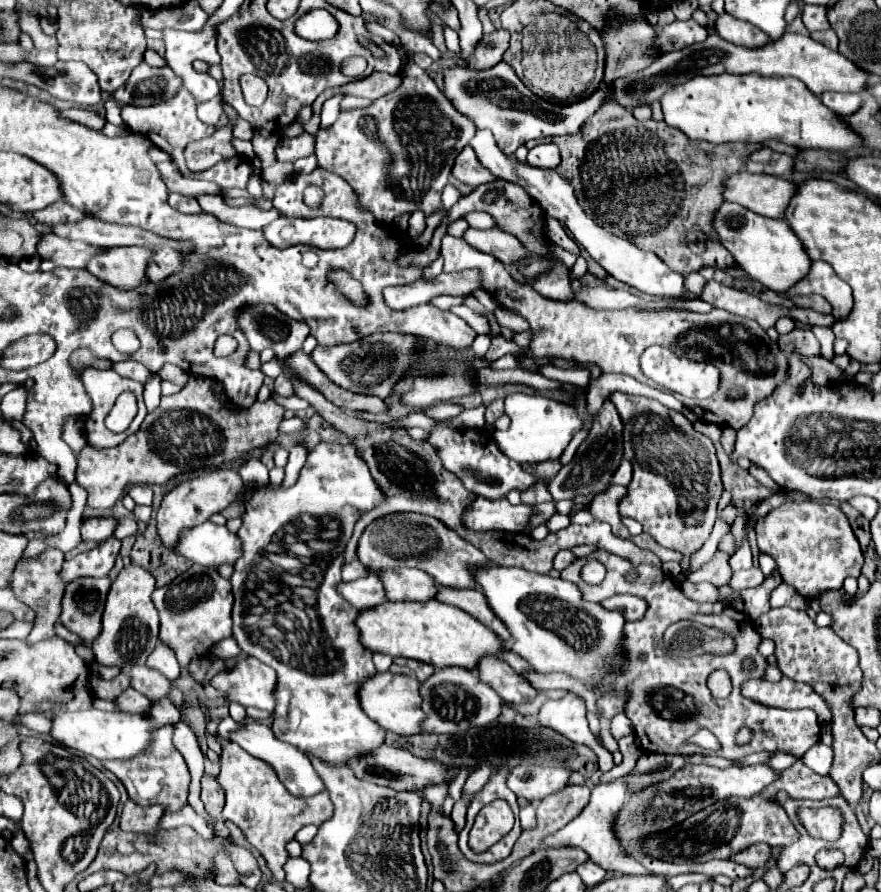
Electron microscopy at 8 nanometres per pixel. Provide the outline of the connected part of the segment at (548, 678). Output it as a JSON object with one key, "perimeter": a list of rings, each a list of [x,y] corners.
{"perimeter":[[[526,672],[526,674],[522,674],[522,676],[528,678],[530,684],[538,688],[538,690],[565,689],[579,694],[586,700],[586,707],[590,712],[600,714],[596,705],[598,696],[579,680],[576,680],[576,678],[560,672],[547,674],[540,674],[540,672],[530,672],[530,674],[528,674],[528,672]]]}

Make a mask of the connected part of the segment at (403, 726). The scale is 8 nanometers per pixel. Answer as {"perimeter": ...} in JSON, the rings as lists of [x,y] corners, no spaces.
{"perimeter":[[[378,672],[374,678],[366,680],[360,688],[360,704],[364,712],[378,722],[382,728],[392,730],[398,736],[414,736],[422,734],[422,724],[426,714],[422,712],[422,696],[420,696],[420,682],[416,676],[400,676],[392,672]]]}

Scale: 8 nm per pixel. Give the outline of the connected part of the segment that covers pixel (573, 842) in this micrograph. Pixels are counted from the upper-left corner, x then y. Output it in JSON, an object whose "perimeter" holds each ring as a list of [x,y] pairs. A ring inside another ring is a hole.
{"perimeter":[[[622,778],[614,780],[612,784],[598,784],[592,788],[592,798],[590,804],[582,810],[578,818],[574,818],[570,824],[566,824],[558,834],[546,836],[544,846],[574,846],[582,848],[592,862],[600,864],[608,872],[618,872],[618,874],[646,874],[646,868],[638,862],[632,860],[622,844],[622,840],[616,834],[616,816],[626,800],[626,782]]]}

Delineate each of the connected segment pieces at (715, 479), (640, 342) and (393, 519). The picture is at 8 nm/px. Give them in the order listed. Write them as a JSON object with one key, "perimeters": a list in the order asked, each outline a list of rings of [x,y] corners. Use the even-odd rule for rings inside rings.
{"perimeters":[[[[612,392],[608,398],[614,402],[624,422],[624,458],[628,458],[634,466],[634,478],[628,484],[628,494],[620,502],[620,514],[638,520],[644,526],[644,532],[650,534],[660,546],[680,552],[680,566],[682,570],[688,570],[692,554],[698,552],[710,538],[710,532],[718,516],[716,506],[724,490],[716,448],[710,438],[694,430],[692,422],[684,414],[662,406],[658,400],[630,396],[624,392]]],[[[450,234],[442,238],[442,256],[444,272],[460,272],[466,268],[482,270],[484,290],[488,290],[500,306],[506,306],[528,320],[534,332],[530,352],[538,358],[564,358],[580,364],[596,364],[602,372],[630,374],[644,384],[648,384],[648,378],[640,370],[640,356],[652,344],[666,346],[682,356],[716,362],[722,372],[720,390],[716,392],[716,396],[696,406],[688,406],[700,420],[740,430],[752,418],[754,404],[770,396],[770,392],[774,392],[774,388],[778,388],[778,384],[786,380],[786,372],[790,366],[788,354],[784,354],[780,346],[770,340],[766,330],[762,330],[754,320],[718,308],[710,314],[674,308],[592,310],[578,300],[550,300],[534,292],[528,284],[514,280],[506,266],[500,260],[494,260],[494,256],[478,252],[476,248],[466,244],[464,238],[454,238]],[[732,388],[742,390],[742,398],[728,398],[728,390]]],[[[388,514],[374,520],[362,534],[358,544],[358,560],[368,570],[386,570],[394,566],[412,566],[430,572],[440,586],[474,588],[474,568],[486,568],[490,562],[468,540],[446,528],[440,520],[424,514]]]]}

